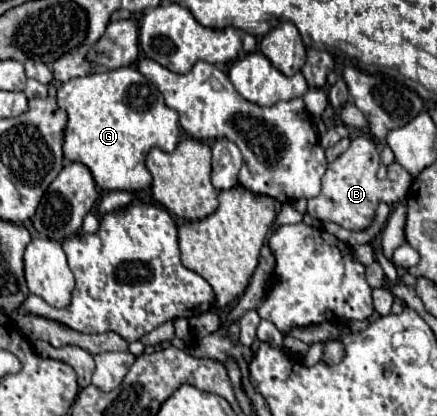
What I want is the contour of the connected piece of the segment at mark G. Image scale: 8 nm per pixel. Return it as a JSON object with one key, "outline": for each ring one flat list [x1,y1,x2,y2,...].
{"outline":[[122,67,116,71,92,73,86,77,76,77,58,89,58,105,68,113,68,127,64,137,64,153,70,161,80,161,88,165,96,185,104,191,140,191,150,187,152,175,146,167,146,155,152,147,164,151,174,151,180,139,178,113,168,109,162,93,146,81,136,67]]}

